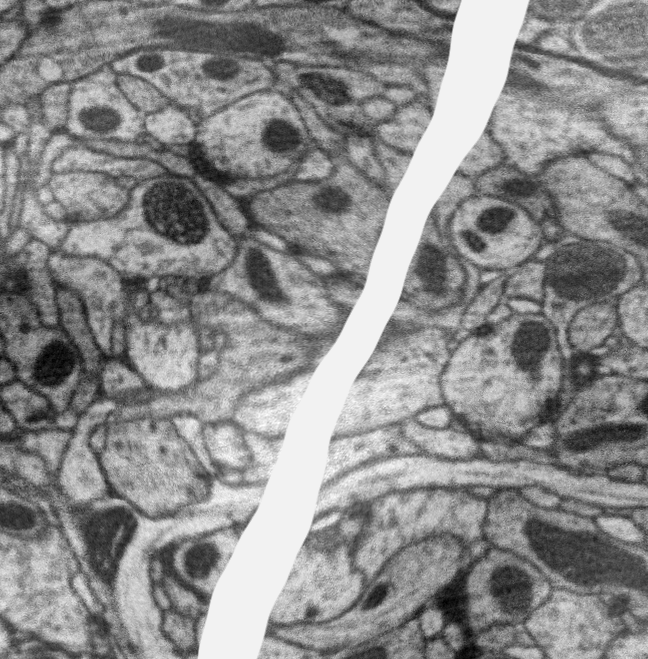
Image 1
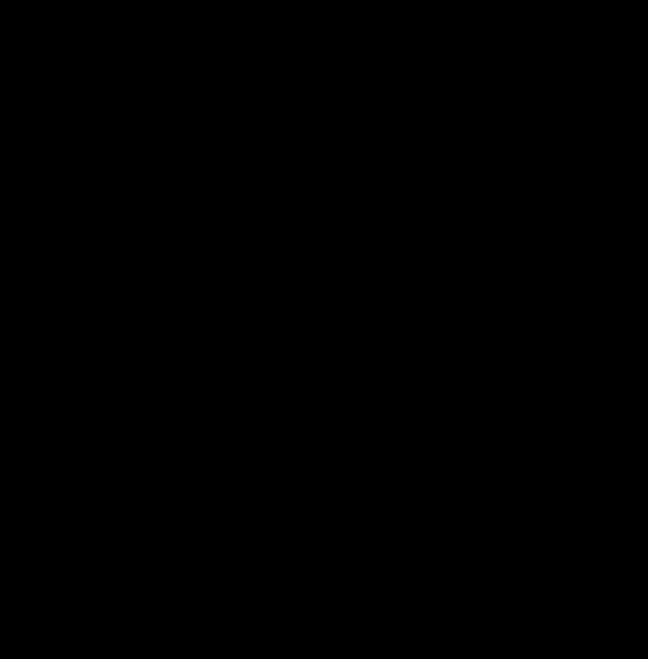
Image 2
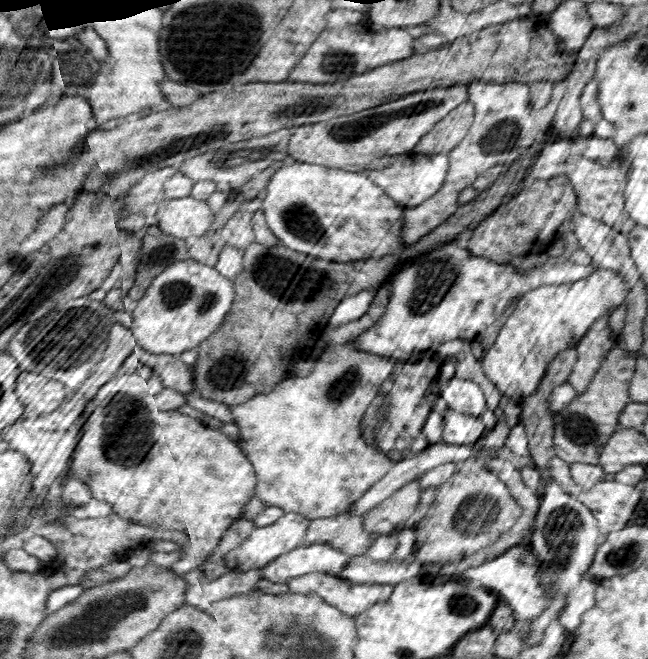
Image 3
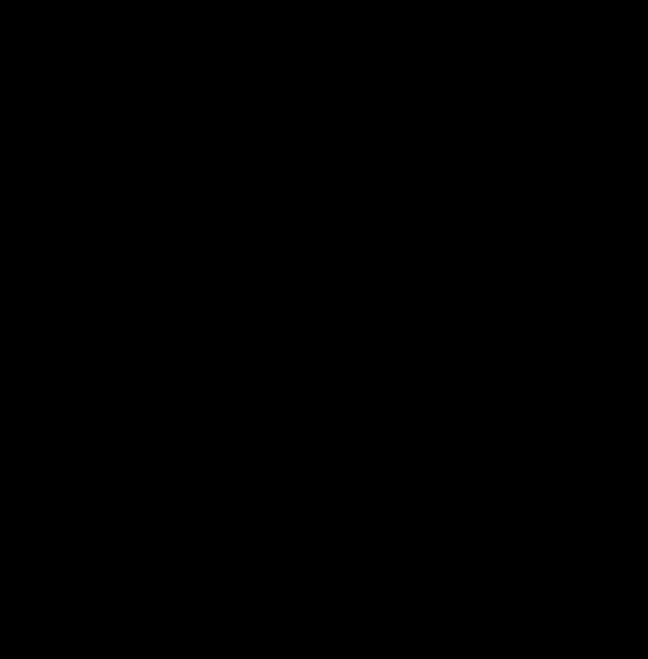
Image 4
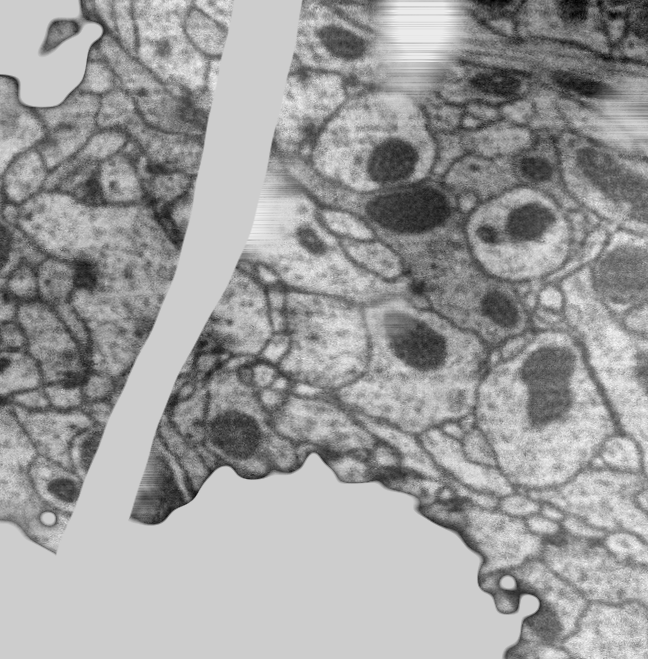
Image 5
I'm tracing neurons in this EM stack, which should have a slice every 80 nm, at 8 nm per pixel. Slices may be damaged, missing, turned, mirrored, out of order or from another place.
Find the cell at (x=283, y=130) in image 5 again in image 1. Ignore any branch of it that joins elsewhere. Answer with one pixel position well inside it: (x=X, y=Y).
(x=171, y=124)

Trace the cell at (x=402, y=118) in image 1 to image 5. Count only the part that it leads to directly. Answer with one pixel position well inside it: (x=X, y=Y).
(x=500, y=138)

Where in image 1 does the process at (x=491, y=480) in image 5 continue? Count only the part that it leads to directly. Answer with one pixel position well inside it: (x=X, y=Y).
(x=449, y=443)

